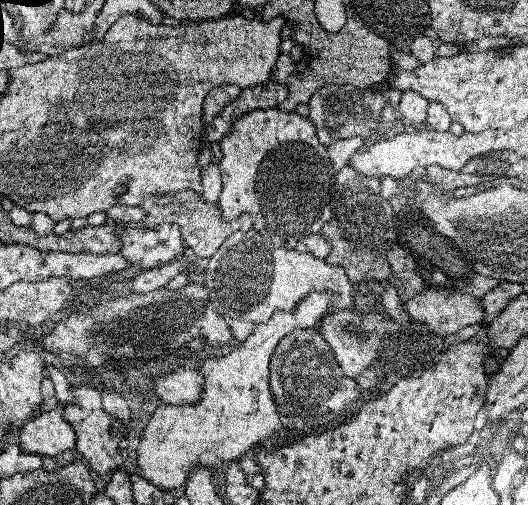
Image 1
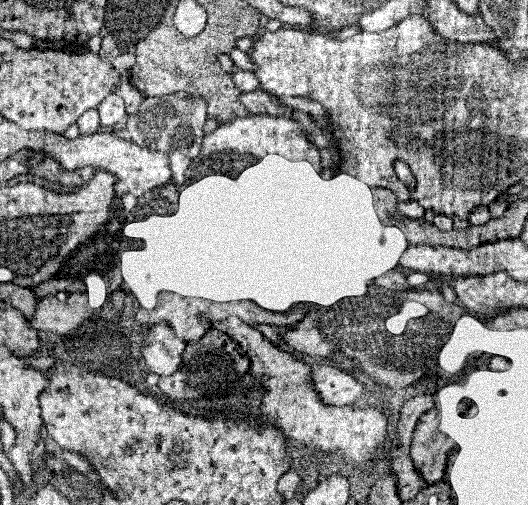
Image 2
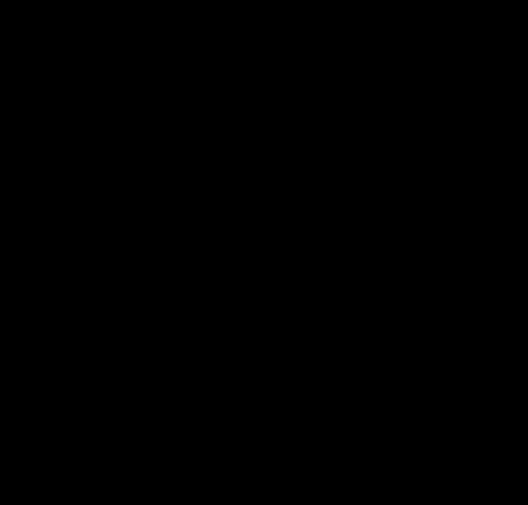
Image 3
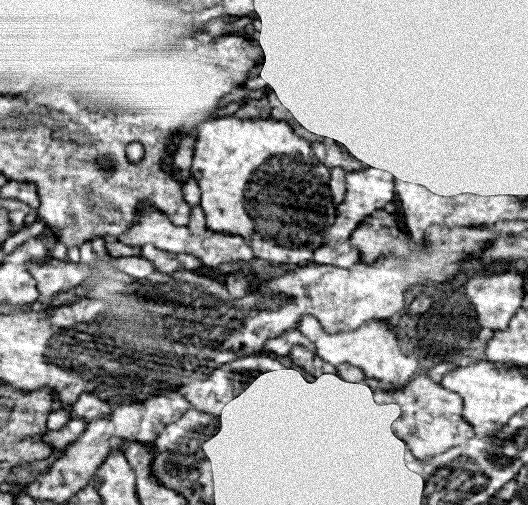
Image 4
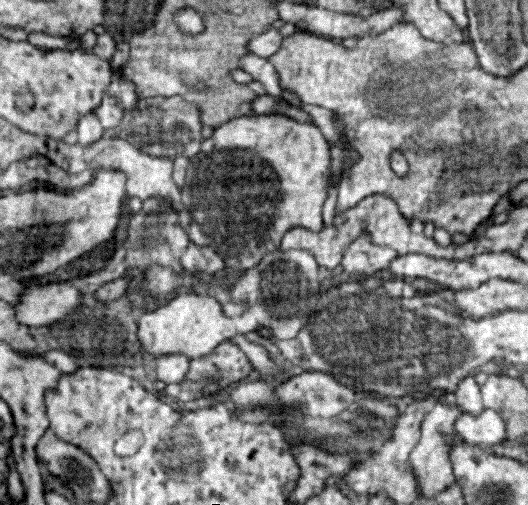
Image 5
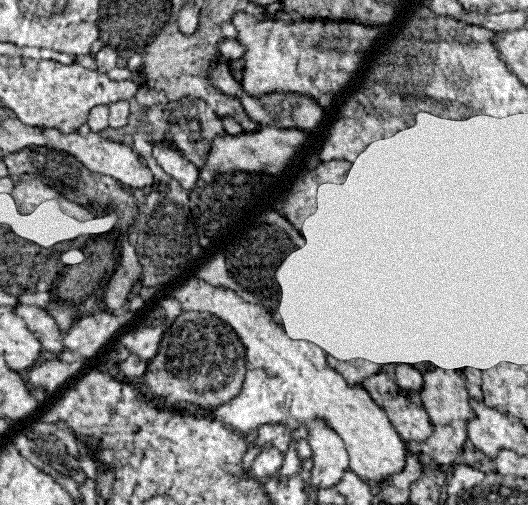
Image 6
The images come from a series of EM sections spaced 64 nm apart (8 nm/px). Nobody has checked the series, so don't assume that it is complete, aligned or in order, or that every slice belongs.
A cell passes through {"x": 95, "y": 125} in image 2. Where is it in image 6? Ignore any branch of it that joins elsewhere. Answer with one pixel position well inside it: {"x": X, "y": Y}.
{"x": 99, "y": 118}

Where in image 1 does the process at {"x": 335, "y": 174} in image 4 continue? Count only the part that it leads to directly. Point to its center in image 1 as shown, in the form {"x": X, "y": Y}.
{"x": 339, "y": 153}

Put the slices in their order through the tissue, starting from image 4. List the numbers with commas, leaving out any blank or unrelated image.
4, 5, 2, 1, 6

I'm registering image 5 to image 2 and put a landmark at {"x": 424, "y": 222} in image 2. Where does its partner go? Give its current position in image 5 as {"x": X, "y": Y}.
{"x": 422, "y": 228}

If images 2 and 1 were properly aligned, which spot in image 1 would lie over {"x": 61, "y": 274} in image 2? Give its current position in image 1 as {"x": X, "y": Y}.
{"x": 462, "y": 270}

